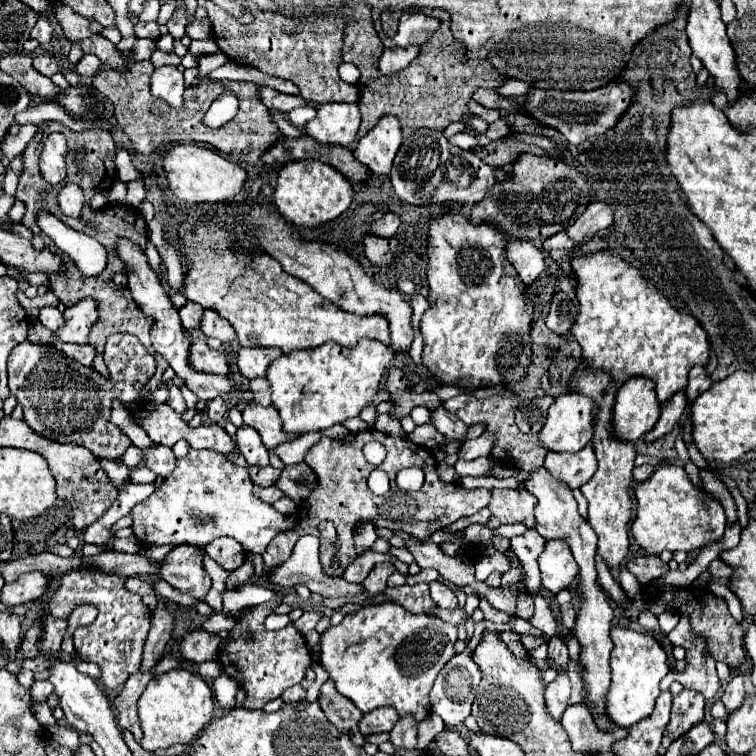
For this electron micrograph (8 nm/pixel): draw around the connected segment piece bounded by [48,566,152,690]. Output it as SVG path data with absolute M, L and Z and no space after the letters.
M80 568L70 570L60 578L50 604L49 612L57 618L67 618L75 607L82 604L92 604L98 608L98 618L90 626L78 626L74 630L74 648L76 654L100 666L100 684L106 690L120 688L132 672L140 668L144 642L150 630L152 612L144 606L138 594L126 590L126 578L118 574L106 574L98 568Z

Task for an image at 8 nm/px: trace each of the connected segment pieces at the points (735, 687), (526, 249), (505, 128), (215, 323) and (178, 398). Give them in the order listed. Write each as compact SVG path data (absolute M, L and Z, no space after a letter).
M736 674L728 684L724 684L720 700L724 702L728 712L734 712L734 710L738 710L742 706L744 696L746 694L744 694L744 688L742 688L742 674Z
M510 240L506 248L508 262L514 264L518 276L524 284L534 282L546 270L546 258L540 248L536 248L530 240Z
M496 120L494 124L490 124L490 128L486 130L486 136L490 140L498 140L498 138L506 138L510 134L510 126L506 124L506 120Z
M206 310L206 312L204 312L202 332L204 332L206 336L210 336L210 338L222 340L224 344L230 344L230 342L238 340L236 330L232 328L232 324L228 324L224 318L216 316L216 312L212 312L212 310Z
M170 380L170 382L166 382L168 384L168 406L172 408L172 410L176 410L178 414L182 414L184 410L186 410L186 402L184 402L184 398L182 398L182 394L180 394L180 388L176 388L174 386L174 382Z

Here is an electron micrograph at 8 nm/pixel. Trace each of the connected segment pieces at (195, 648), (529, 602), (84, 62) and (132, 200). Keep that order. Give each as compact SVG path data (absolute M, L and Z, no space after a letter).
M194 630L184 636L180 644L180 654L184 660L190 662L206 662L206 660L216 660L216 648L220 644L220 638L216 634L208 634L204 630Z
M522 592L522 594L518 596L516 616L518 616L518 618L530 618L530 616L532 616L532 612L534 612L534 600L532 600L532 596L530 596L530 594Z
M84 56L78 64L76 64L76 72L80 74L80 76L84 76L84 78L88 78L88 76L94 76L98 70L100 70L100 66L102 66L102 62L96 58L96 56Z
M132 180L126 184L128 186L128 204L130 206L140 206L146 200L146 188L144 188L144 180Z

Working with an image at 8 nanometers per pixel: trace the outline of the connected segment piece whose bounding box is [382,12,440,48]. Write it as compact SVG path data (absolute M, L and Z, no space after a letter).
M404 12L400 18L400 26L394 38L382 38L386 46L420 46L424 40L430 40L430 36L438 30L440 20L426 16L422 12Z

